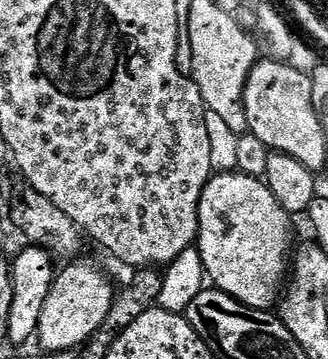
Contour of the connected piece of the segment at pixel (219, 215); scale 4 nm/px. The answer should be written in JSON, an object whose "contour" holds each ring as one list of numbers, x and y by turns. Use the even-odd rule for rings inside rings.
{"contour":[[242,171,215,174,200,198,200,234,196,242,209,280,213,280,219,290,234,296,247,307,260,310,275,308,281,300,292,261,292,221,293,216,278,201,268,183,261,178,246,175]]}

